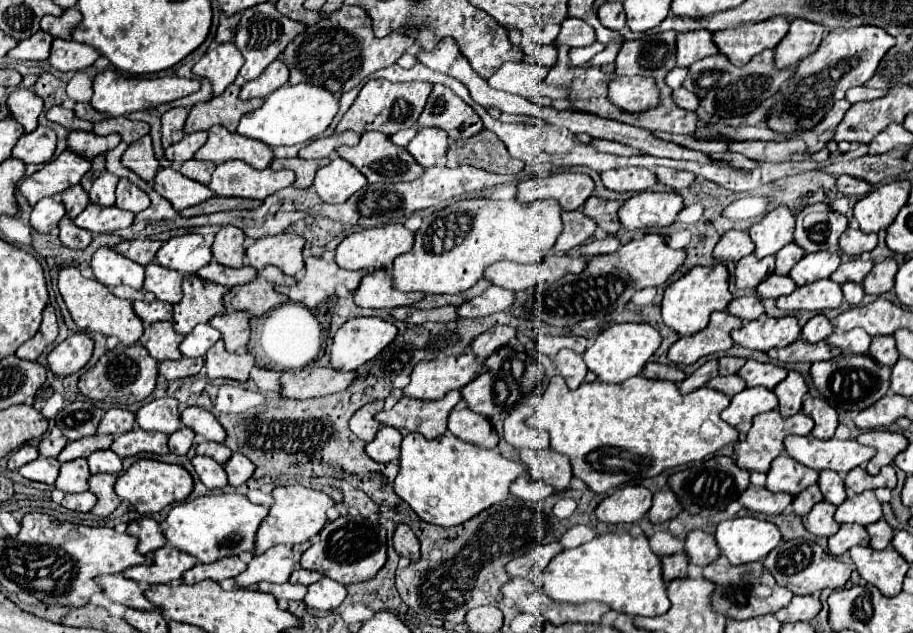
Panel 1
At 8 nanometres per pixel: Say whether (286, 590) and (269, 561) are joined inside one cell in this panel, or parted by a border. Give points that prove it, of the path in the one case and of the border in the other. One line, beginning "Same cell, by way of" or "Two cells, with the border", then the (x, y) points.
Two cells, with the border (258, 584), (262, 583), (263, 581), (272, 584), (281, 584), (288, 582)

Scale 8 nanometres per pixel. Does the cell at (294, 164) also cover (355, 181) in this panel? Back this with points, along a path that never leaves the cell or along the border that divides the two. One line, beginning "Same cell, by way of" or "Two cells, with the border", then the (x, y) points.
Two cells, with the border (312, 186), (312, 184), (314, 183), (316, 172), (321, 167), (328, 165), (332, 161), (332, 158)

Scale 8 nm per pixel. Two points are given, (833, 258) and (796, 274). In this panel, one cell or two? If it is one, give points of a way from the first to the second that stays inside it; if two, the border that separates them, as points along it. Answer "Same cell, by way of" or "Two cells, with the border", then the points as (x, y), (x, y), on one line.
Same cell, by way of (833, 260)

